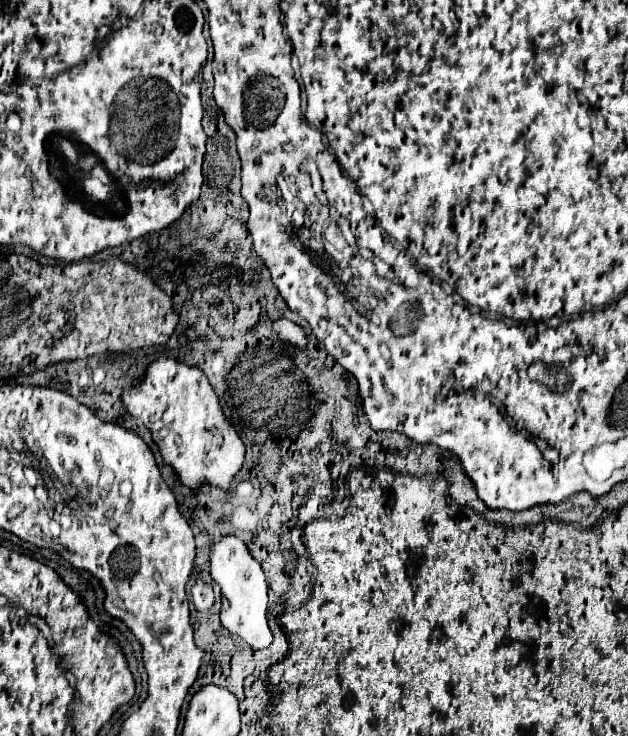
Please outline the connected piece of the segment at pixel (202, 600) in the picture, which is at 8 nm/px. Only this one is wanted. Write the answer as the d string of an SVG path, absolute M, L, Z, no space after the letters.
M203 581L195 583L193 589L191 589L191 601L193 601L193 605L195 605L197 611L201 611L201 613L209 611L213 607L213 601L215 601L211 585L205 585Z

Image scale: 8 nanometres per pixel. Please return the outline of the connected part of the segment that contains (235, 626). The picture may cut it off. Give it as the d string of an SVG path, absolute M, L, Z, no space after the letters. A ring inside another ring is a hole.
M223 535L209 547L209 575L221 587L221 625L239 635L249 647L263 649L271 643L271 629L267 625L267 585L261 565L253 559L247 545L233 537Z

